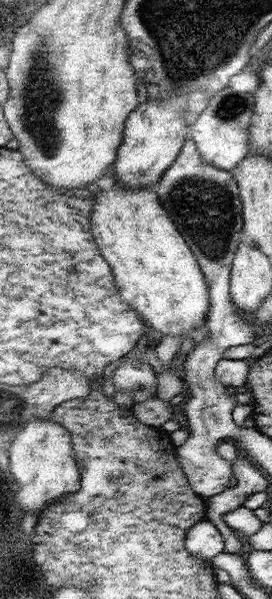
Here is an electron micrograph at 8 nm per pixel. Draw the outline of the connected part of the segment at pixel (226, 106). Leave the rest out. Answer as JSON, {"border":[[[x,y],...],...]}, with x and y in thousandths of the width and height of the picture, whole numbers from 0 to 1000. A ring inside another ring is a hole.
{"border":[[[842,144],[790,154],[728,200],[695,214],[691,225],[717,235],[732,255],[765,274],[857,287],[871,274],[915,257],[919,207],[934,182],[930,155],[868,152]]]}

